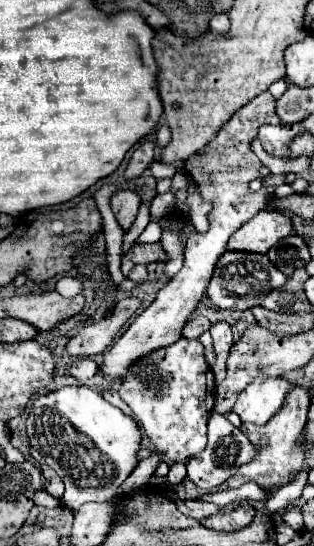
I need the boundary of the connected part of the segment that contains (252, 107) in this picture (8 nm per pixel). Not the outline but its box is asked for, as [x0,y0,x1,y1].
[102,92,286,380]

